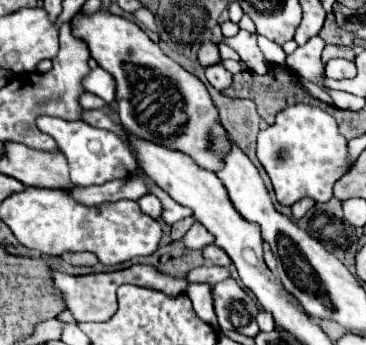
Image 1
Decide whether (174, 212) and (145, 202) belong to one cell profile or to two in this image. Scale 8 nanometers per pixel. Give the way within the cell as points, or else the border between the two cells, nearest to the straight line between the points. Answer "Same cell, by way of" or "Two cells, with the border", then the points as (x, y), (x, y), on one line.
Two cells, with the border (151, 194), (156, 195), (156, 197), (158, 197), (158, 199), (162, 202), (163, 213), (161, 214), (161, 221)

